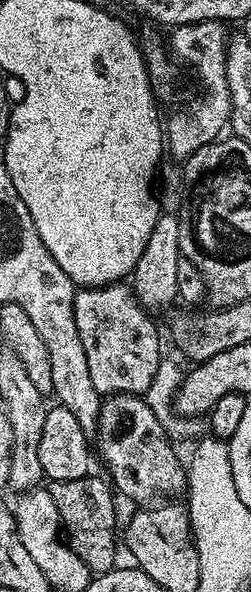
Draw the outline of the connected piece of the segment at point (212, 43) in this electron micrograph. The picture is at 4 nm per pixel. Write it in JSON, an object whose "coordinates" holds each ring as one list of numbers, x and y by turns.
{"coordinates":[[205,20,193,24,181,24,170,31,169,50,176,59,184,58,195,69,200,94,188,106,175,110,165,118,165,146,175,158,186,160,205,144,216,141,228,129,231,121,229,80,225,80,225,60,229,41,228,27,221,22]]}

